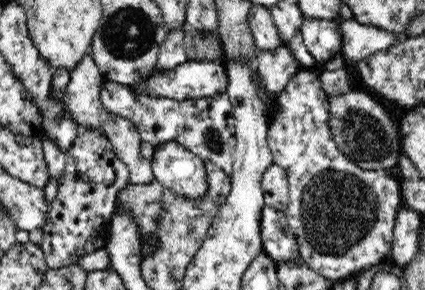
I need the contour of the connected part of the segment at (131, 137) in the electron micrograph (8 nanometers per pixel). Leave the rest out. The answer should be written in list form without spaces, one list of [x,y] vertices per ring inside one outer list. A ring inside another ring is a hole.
[[[90,51],[82,56],[81,62],[61,82],[65,90],[65,95],[61,99],[64,106],[68,106],[68,112],[80,127],[92,127],[110,140],[116,157],[128,167],[128,183],[152,183],[155,179],[154,170],[150,162],[140,154],[141,137],[136,126],[129,119],[110,113],[101,102],[100,89],[105,80]]]

